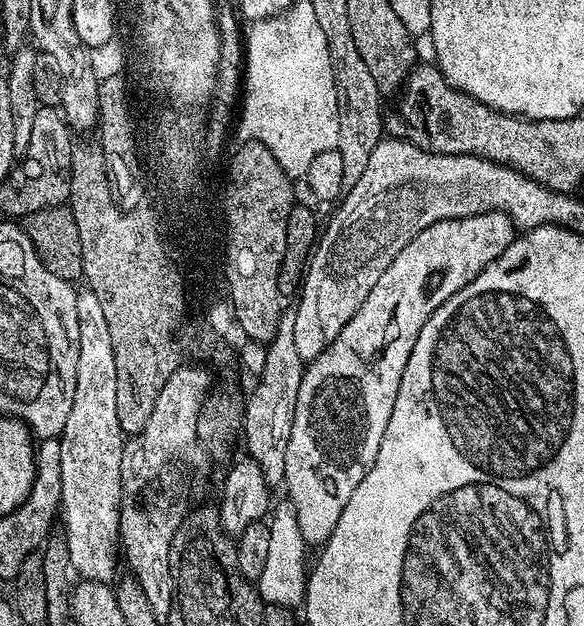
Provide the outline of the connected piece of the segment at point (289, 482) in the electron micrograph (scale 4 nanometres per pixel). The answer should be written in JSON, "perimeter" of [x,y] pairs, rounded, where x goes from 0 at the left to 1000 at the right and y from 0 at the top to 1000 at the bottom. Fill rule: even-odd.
{"perimeter":[[[825,340],[791,350],[764,350],[729,363],[721,372],[709,375],[709,382],[702,388],[695,388],[695,395],[688,395],[688,401],[682,401],[682,407],[675,407],[668,427],[661,427],[661,433],[654,433],[654,439],[647,439],[647,452],[640,452],[640,465],[634,465],[634,471],[627,471],[627,484],[620,484],[620,490],[613,490],[613,497],[606,497],[606,503],[592,516],[592,522],[586,522],[586,529],[579,529],[579,542],[572,542],[572,548],[565,548],[565,554],[558,554],[558,561],[551,561],[551,567],[526,578],[517,599],[517,618],[510,618],[510,644],[503,650],[503,682],[497,682],[497,701],[490,708],[490,752],[486,754],[485,780],[493,781],[491,799],[503,810],[503,819],[510,823],[510,842],[517,847],[517,861],[527,866],[529,872],[553,872],[562,856],[572,848],[572,842],[579,842],[579,827],[586,823],[586,816],[592,816],[592,804],[598,800],[599,791],[606,791],[606,778],[613,778],[613,772],[620,772],[620,765],[627,765],[627,752],[634,752],[634,746],[640,746],[640,740],[647,733],[647,714],[654,714],[654,695],[661,695],[661,682],[668,676],[668,663],[675,657],[675,637],[682,637],[682,612],[688,612],[688,593],[702,573],[702,561],[709,561],[709,548],[716,548],[716,529],[723,529],[723,522],[729,522],[736,503],[743,503],[743,497],[750,497],[750,490],[757,490],[757,484],[764,484],[764,478],[771,478],[771,471],[777,471],[791,458],[798,458],[798,452],[805,452],[832,425],[846,420],[846,414],[853,414],[853,407],[860,407],[860,401],[866,401],[866,395],[878,382],[878,356],[863,340]]]}

